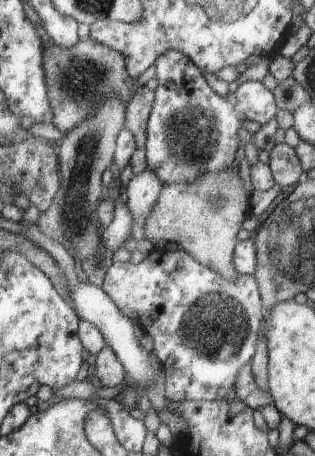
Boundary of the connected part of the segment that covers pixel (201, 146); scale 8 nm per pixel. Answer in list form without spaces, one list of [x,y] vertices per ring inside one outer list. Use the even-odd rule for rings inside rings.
[[[169,50],[154,63],[158,87],[148,117],[144,149],[149,171],[163,186],[190,184],[201,174],[229,169],[239,149],[243,119],[263,125],[277,113],[275,96],[262,81],[243,82],[221,97],[211,91],[197,64],[191,69],[191,60],[183,52]]]

